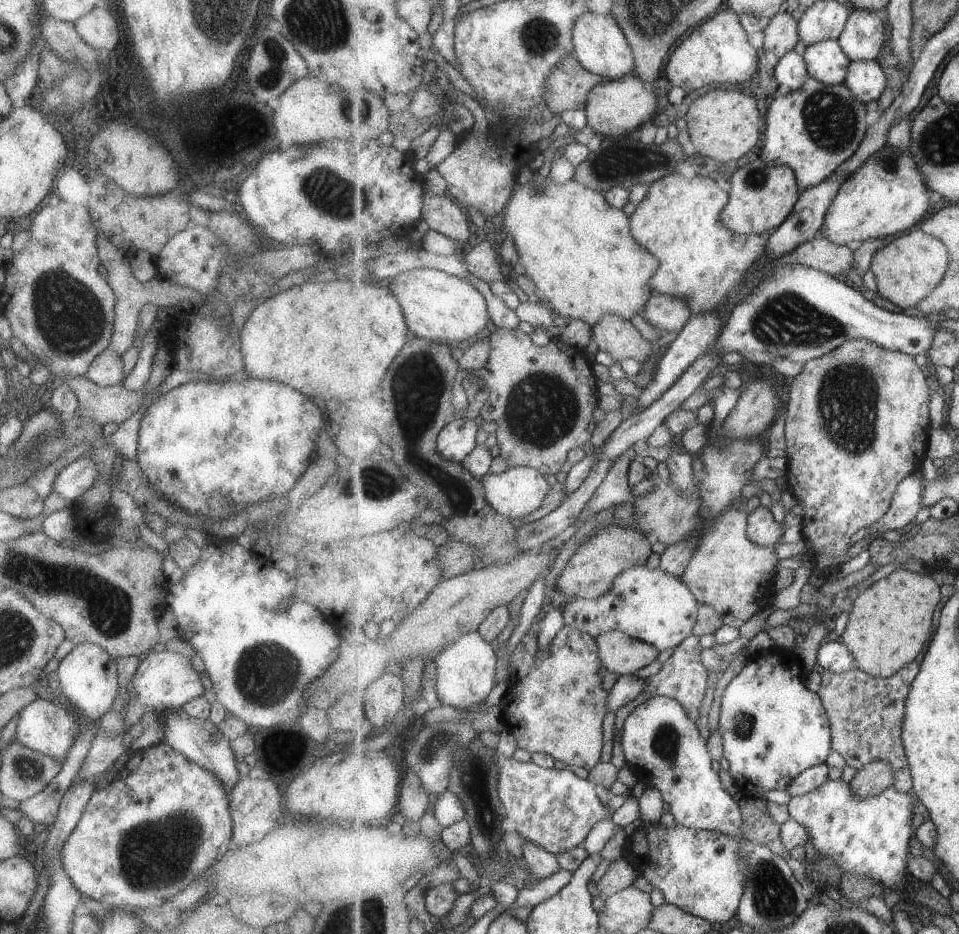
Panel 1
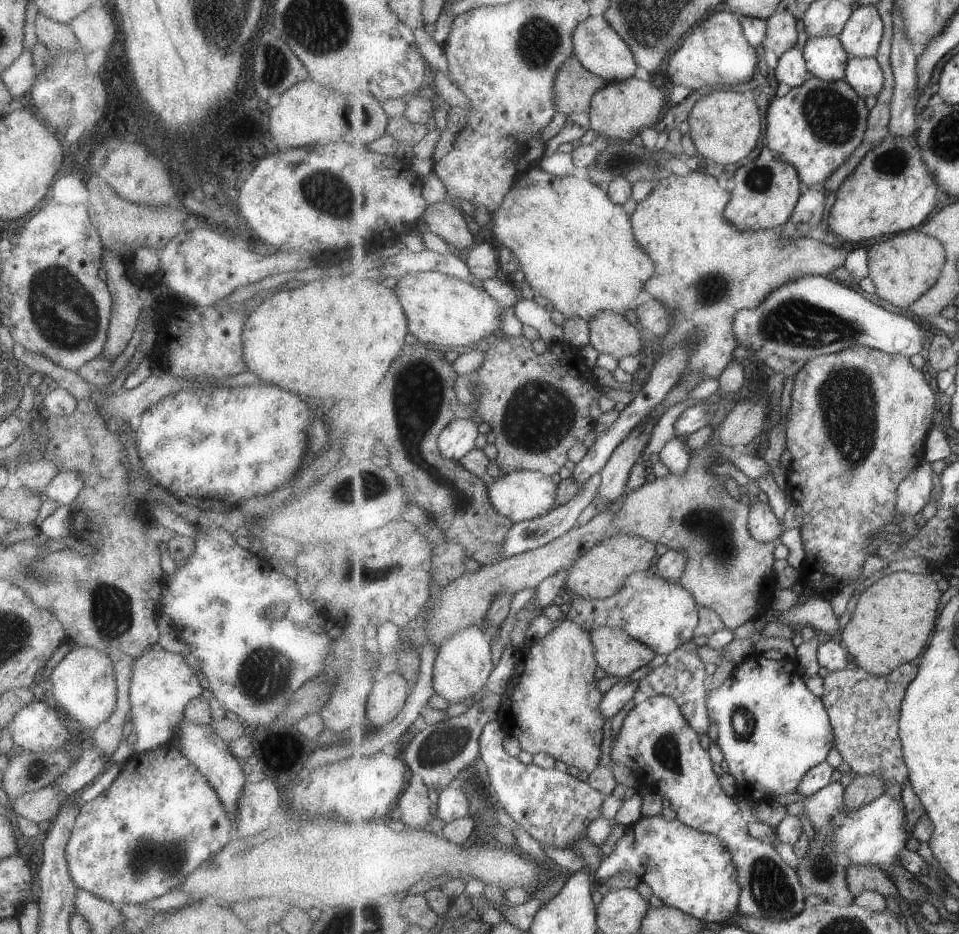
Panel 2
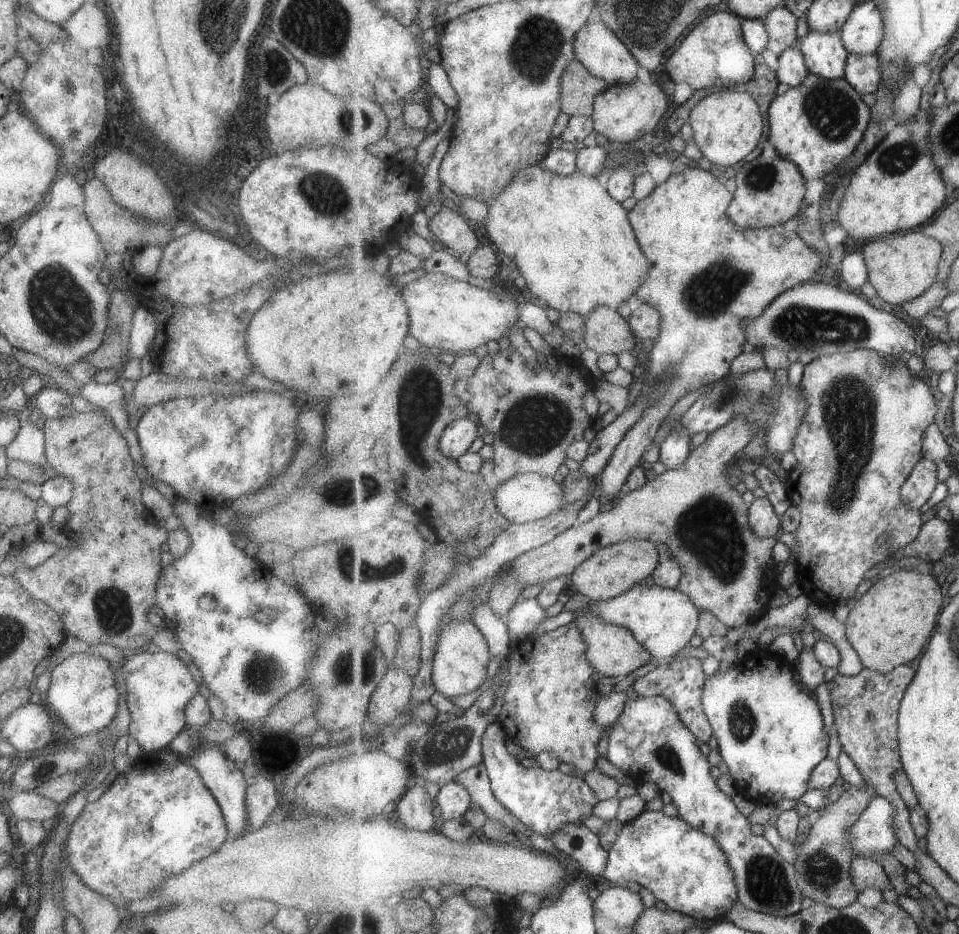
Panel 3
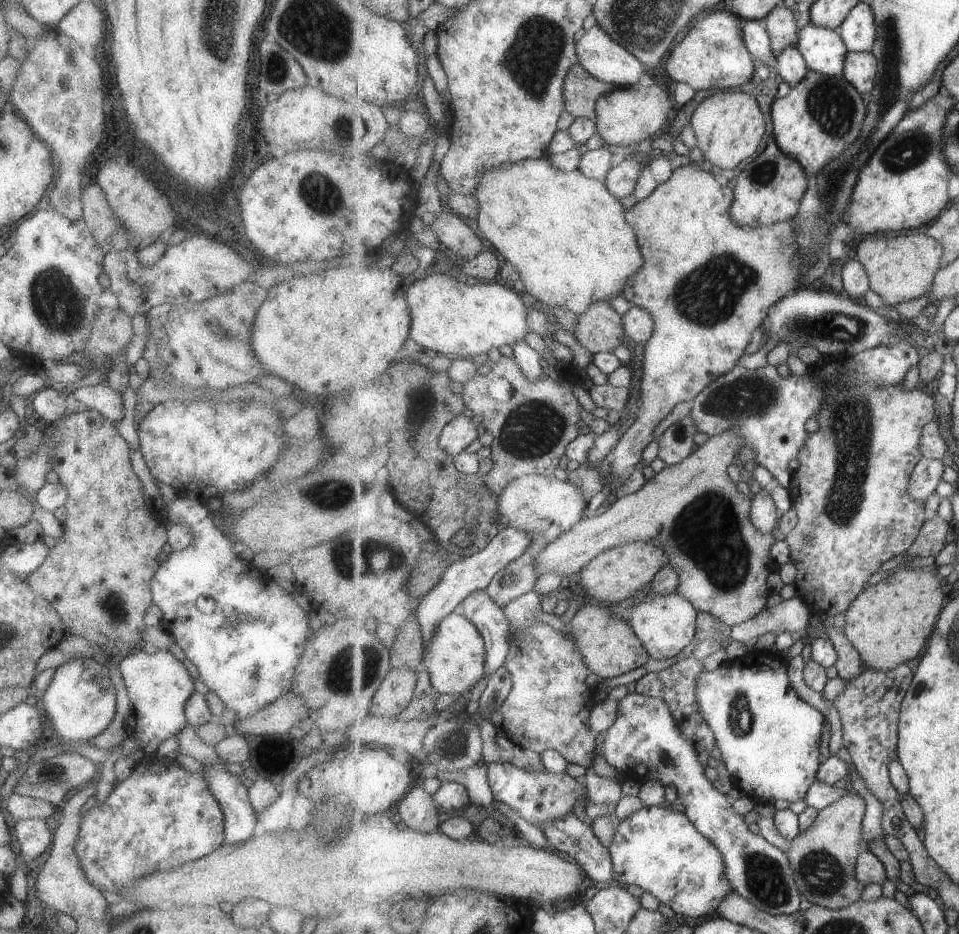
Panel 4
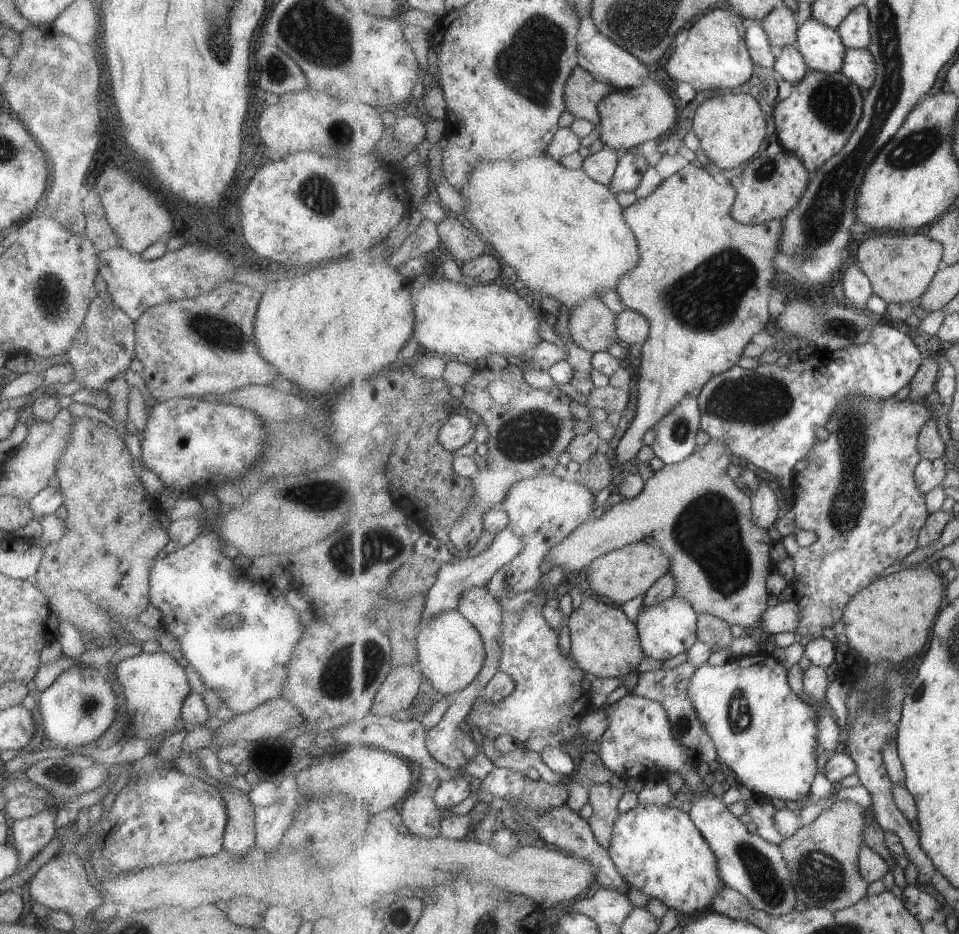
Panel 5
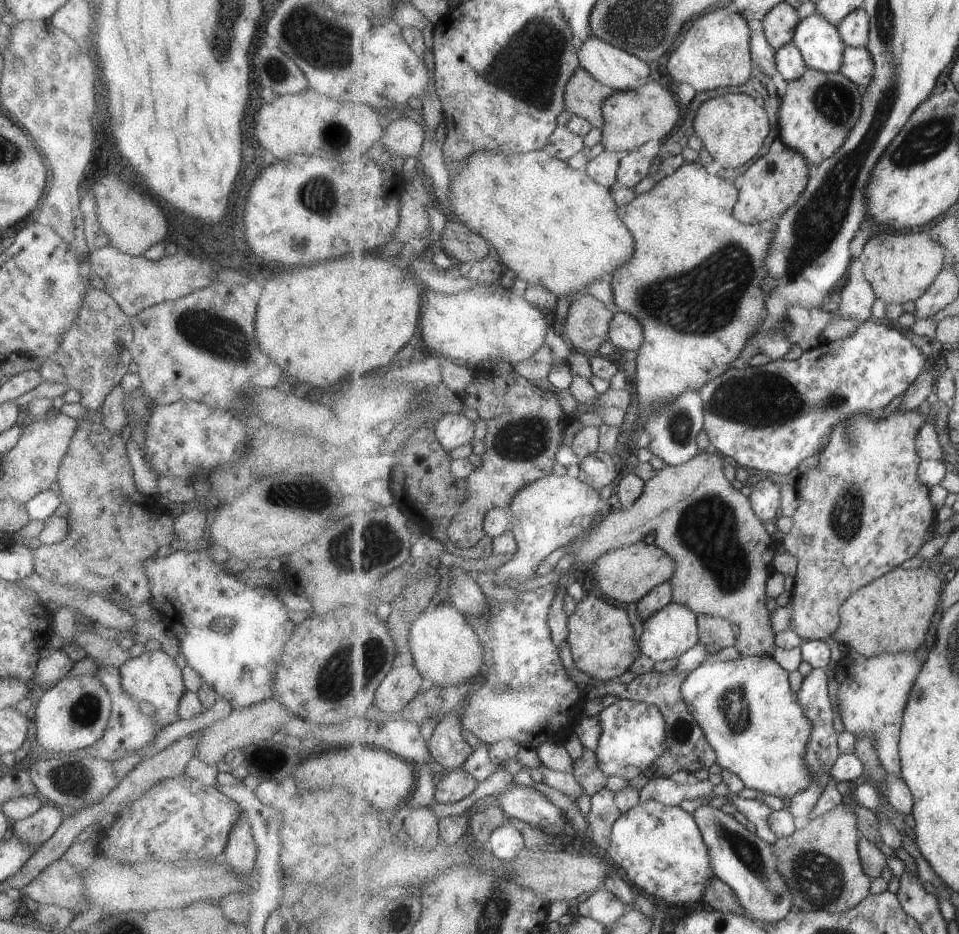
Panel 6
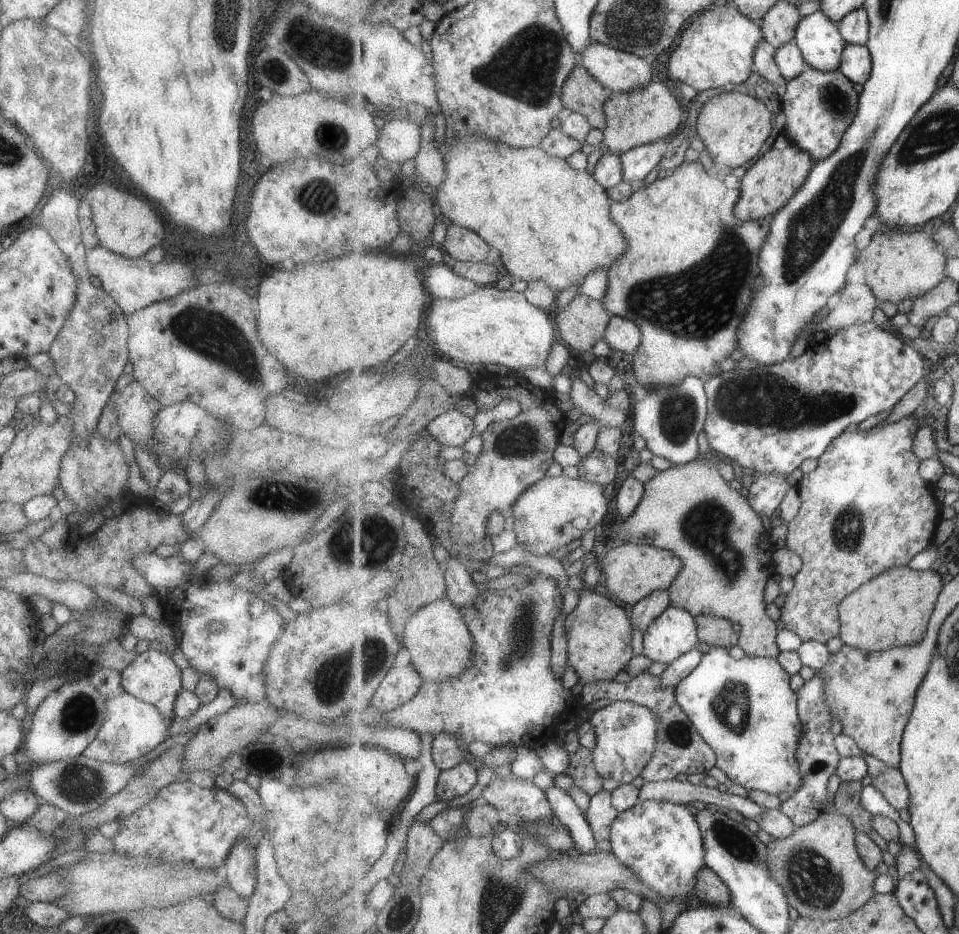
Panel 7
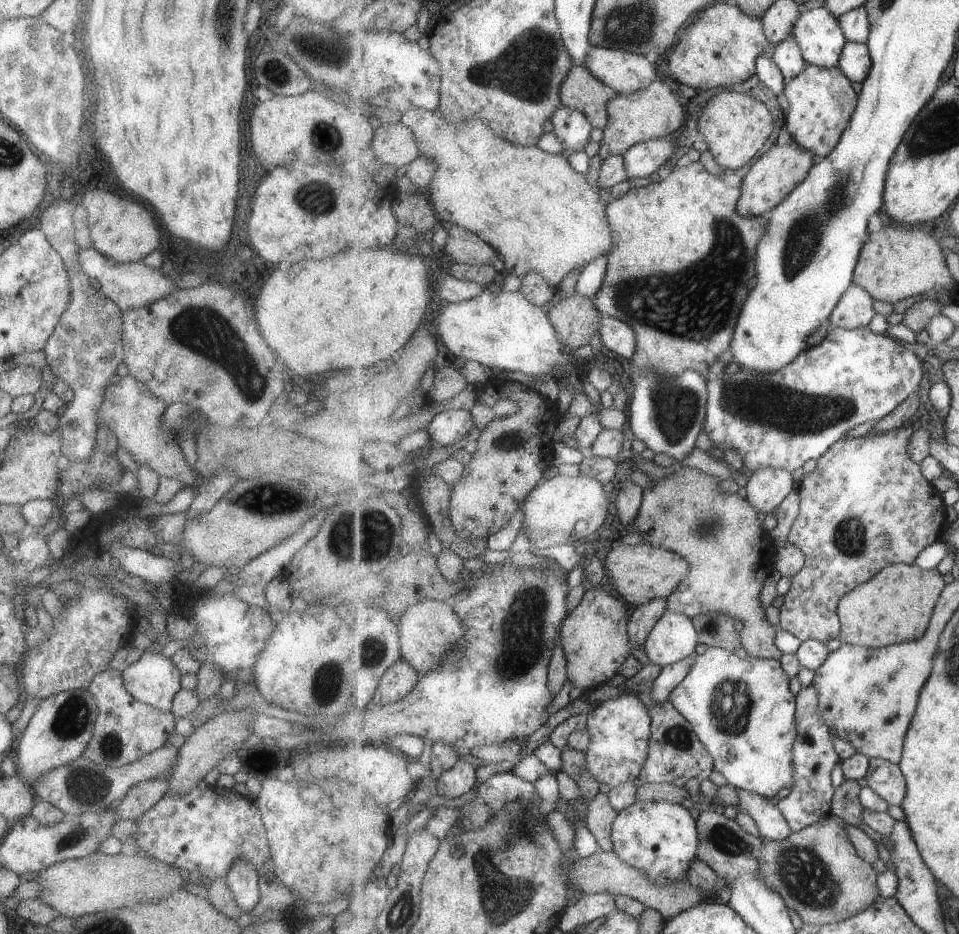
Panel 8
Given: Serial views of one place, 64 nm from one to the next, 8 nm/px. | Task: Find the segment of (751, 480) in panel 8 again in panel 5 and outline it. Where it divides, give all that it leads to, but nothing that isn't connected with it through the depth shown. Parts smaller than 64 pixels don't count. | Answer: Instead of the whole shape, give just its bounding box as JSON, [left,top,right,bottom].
[751,482,784,529]

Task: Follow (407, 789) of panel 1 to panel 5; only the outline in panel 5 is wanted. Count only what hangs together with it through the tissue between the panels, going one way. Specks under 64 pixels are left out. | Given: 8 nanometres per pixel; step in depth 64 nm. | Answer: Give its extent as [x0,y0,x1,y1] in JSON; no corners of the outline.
[397,788,446,839]

